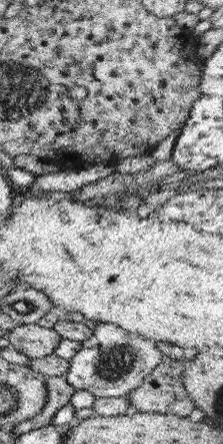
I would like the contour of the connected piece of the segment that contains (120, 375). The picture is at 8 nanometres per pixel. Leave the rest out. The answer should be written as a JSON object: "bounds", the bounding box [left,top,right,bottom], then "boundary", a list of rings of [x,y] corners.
{"bounds":[63,322,163,397],"boundary":[[[96,322],[91,331],[92,334],[89,338],[81,342],[78,352],[67,360],[69,365],[63,377],[75,391],[86,390],[86,392],[90,392],[95,397],[127,396],[162,360],[163,354],[156,350],[157,342],[154,339],[141,337],[140,335],[125,331],[117,324],[109,322]]]}

